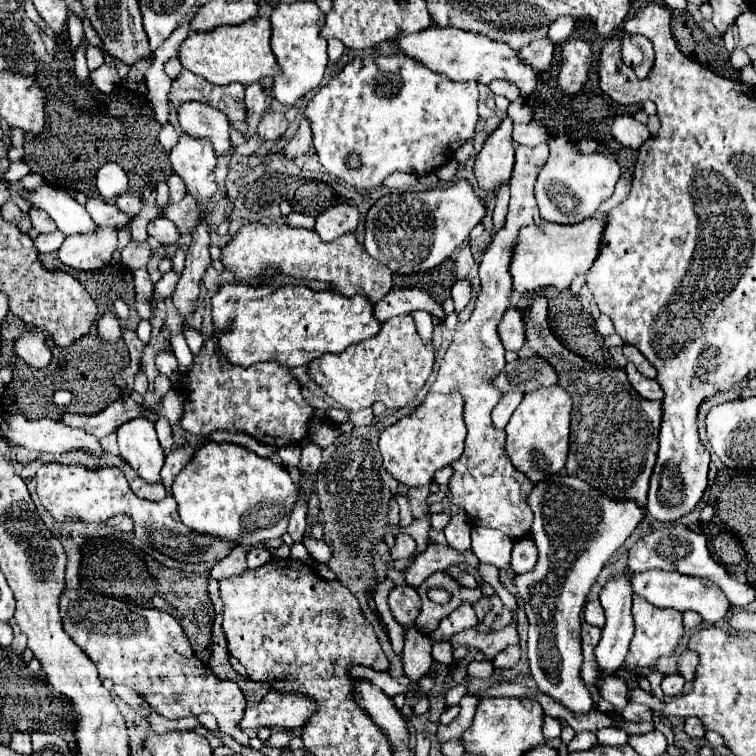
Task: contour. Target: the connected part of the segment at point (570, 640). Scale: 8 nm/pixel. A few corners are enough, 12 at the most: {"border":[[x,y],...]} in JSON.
{"border":[[569,474],[537,482],[539,562],[513,584],[531,676],[575,714],[581,610],[643,510]]}

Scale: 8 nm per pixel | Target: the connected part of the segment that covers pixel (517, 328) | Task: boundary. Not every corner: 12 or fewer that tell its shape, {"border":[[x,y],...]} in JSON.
{"border":[[509,308],[499,322],[505,350],[517,352],[525,344],[523,318]]}

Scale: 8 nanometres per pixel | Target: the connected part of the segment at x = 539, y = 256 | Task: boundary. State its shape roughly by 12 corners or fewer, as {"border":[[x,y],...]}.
{"border":[[607,220],[521,228],[517,292],[565,290],[599,258]]}

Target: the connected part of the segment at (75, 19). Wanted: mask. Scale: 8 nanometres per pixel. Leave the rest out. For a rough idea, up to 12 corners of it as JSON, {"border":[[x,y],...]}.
{"border":[[69,12],[67,30],[71,52],[83,40],[83,24],[75,12]]}

